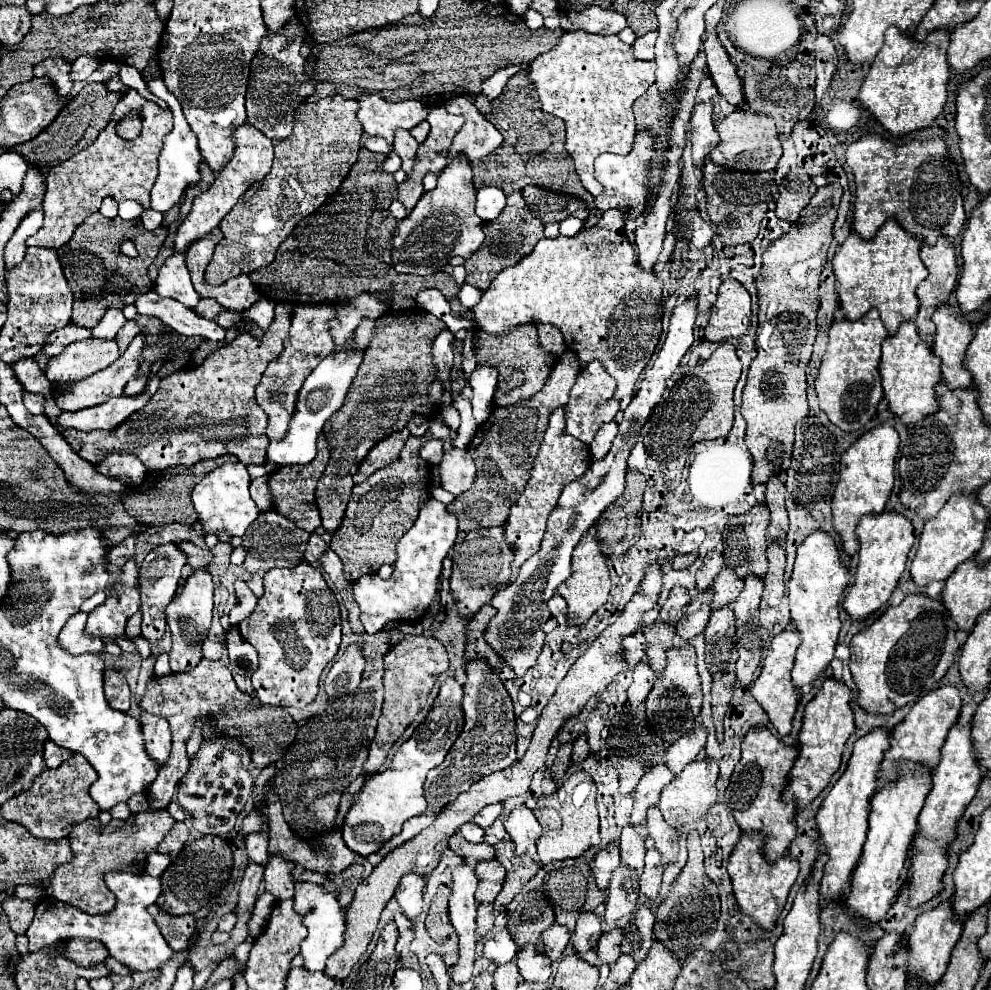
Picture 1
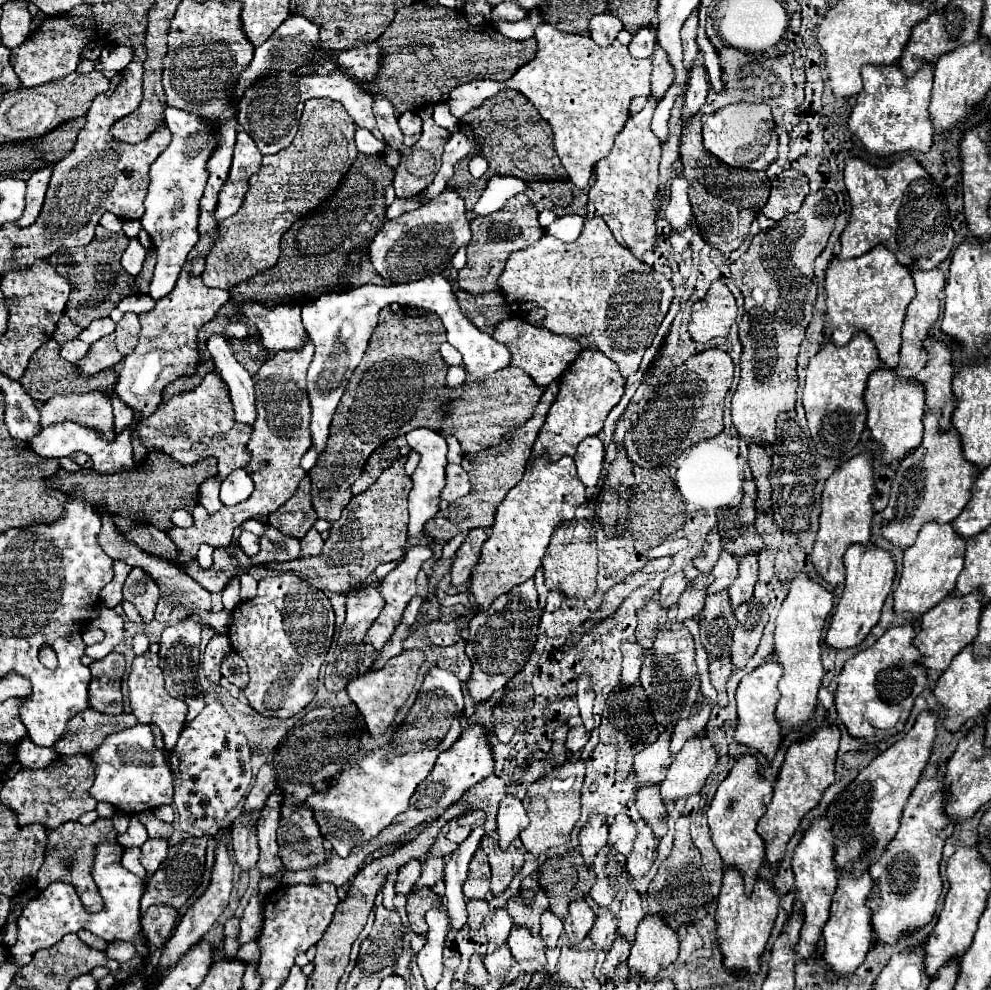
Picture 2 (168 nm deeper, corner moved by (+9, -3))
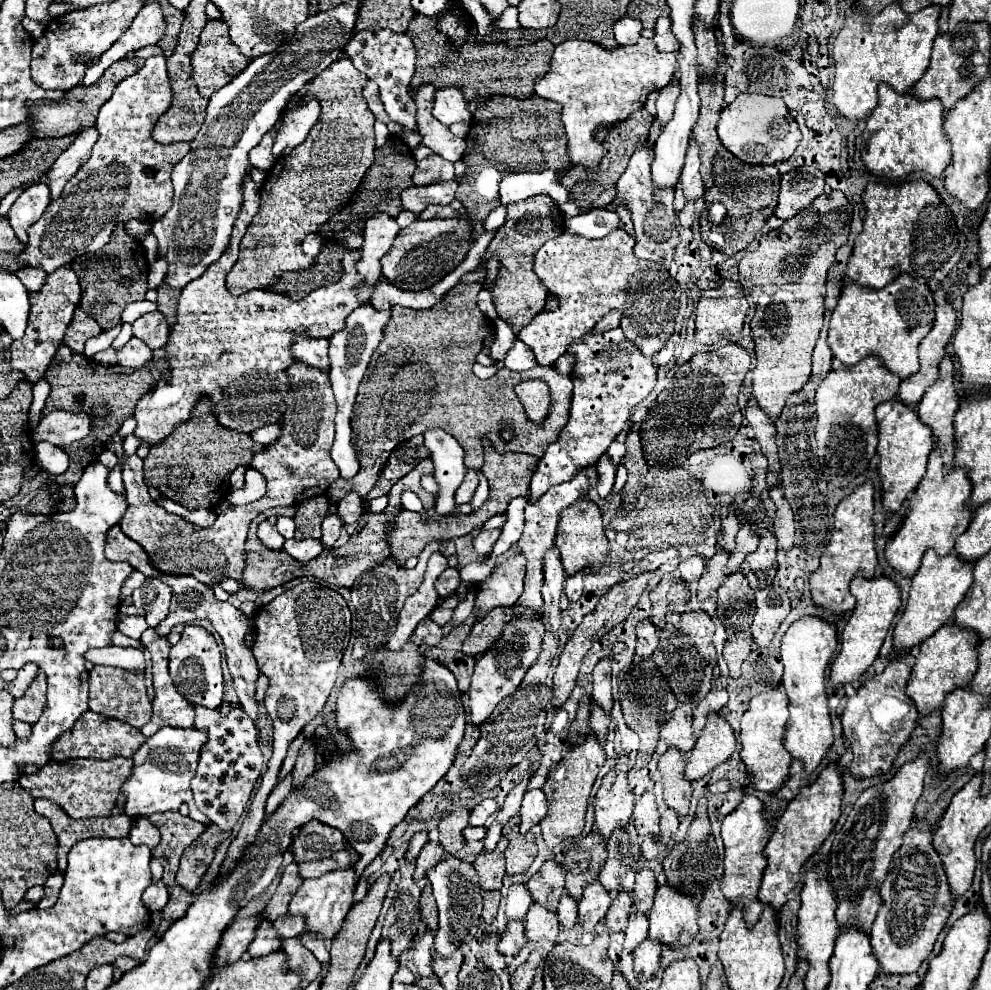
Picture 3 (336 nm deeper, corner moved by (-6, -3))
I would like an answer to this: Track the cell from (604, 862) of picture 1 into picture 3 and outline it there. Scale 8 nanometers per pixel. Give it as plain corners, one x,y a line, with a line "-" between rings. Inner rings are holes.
622,755
612,767
594,797
596,825
604,839
614,831
616,823
628,823
634,809
634,793
628,787
628,755

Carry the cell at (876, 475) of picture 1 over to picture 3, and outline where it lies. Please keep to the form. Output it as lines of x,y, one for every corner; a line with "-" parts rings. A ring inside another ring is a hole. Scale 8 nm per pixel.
868,479
860,489
856,489
852,495
848,495
834,513
834,533
832,539
820,557
820,567
810,575
810,597
812,603
822,607
828,613
846,615
854,609
854,595
850,593
848,585
850,581
862,573
866,579
872,579
876,571
876,545
874,545
874,525
872,525
872,513
874,513
874,487

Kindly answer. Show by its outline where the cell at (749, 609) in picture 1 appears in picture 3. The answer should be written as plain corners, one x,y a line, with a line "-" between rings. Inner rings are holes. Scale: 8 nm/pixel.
766,531
766,533
760,535
758,549
744,559
742,569
744,569
744,575
750,581
750,587
754,591
764,589
772,583
776,569
778,569
774,531
-
772,543
774,543
774,547
772,547

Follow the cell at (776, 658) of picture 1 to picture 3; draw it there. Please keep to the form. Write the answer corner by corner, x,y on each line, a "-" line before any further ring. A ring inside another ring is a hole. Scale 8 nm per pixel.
780,685
774,687
772,691
756,695
750,701
748,711
740,719
740,727
742,727
742,733
740,733
740,743
742,743
740,759
746,765
746,773
748,773
750,783
758,791
774,793
784,785
784,781
788,777
792,757
788,755
788,751
784,751
786,719
788,719
786,695
784,695
784,689

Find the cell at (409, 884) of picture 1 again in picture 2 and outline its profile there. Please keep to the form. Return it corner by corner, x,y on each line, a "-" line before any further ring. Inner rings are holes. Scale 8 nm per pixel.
409,861
405,863
401,869
399,869
399,875
397,875
397,883
395,883
395,893
397,895
409,895
415,887
415,881
419,879
421,875
421,863
419,861

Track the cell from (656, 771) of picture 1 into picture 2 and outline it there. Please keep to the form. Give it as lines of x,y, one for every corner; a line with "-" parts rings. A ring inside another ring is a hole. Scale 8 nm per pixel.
669,731
661,733
657,741
645,749
643,753
635,755
635,779
637,779
637,789
645,785
657,785
665,779
667,769
671,765
671,755
669,755

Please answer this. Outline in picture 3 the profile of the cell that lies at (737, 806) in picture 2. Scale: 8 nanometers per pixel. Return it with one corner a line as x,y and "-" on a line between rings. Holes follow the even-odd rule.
744,795
738,809
734,809
722,823
722,839
726,847
724,857
724,875
720,881
722,895
732,903
732,907
742,907
744,921
748,927
754,927
762,915
762,903
758,901
758,887
762,881
762,873
766,867
766,857
762,855
774,825
766,821
764,817
764,803
754,795

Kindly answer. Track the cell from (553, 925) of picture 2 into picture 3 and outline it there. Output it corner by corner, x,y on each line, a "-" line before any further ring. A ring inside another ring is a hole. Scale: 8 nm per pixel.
568,891
562,893
560,897
560,905
558,905
558,919
560,919
560,925
572,925
576,923
578,919
578,903
574,903
574,899
568,895

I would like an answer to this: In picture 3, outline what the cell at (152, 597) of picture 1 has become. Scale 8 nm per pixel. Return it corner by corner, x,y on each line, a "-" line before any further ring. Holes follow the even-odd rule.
146,579
132,593
132,601
136,607
146,611
146,621
150,627
160,625
160,621
168,615
168,605
172,599
172,587
160,579

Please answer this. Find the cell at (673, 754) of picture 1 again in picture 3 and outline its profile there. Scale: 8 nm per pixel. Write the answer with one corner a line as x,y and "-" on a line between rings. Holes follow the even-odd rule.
714,677
712,679
712,689
710,693
698,703
696,711
694,711
694,729
700,731
706,723
706,717
710,711
720,711
728,701
728,693
726,693
726,679
724,677

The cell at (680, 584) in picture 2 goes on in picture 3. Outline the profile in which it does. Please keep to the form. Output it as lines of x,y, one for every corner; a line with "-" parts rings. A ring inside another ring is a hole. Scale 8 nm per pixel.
694,555
694,557
690,557
688,561
680,563
678,569
680,569
680,573
682,573
682,577
684,577
686,583
694,583
694,581
700,579
700,575
702,575
702,571
704,571
704,557

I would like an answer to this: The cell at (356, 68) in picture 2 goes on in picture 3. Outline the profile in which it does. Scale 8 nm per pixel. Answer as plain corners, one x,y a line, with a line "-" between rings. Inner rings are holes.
390,29
358,31
346,45
344,53
352,59
358,71
366,73
370,81
376,81
376,85
380,87
380,99
386,107
386,113
402,127
414,129
416,127
416,107
408,93
408,85
416,69
416,49
414,49
412,37
408,33
394,33

